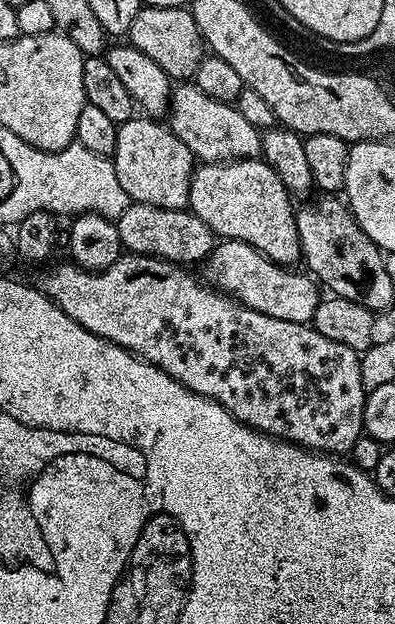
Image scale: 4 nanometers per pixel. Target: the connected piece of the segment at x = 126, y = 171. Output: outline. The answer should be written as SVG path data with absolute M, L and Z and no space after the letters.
M134 117L120 124L111 158L115 177L119 177L130 201L159 209L188 208L195 158L169 125L153 117Z

